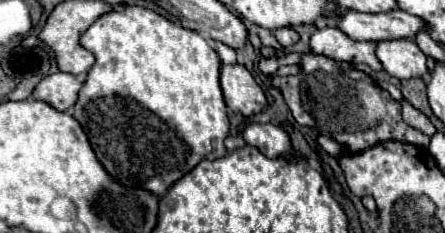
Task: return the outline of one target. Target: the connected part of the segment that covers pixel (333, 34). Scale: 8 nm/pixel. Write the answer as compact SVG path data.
M334 26L318 28L310 38L310 50L314 54L324 54L332 60L344 60L352 64L364 62L372 70L382 72L382 64L376 58L376 46L376 42L356 42Z

